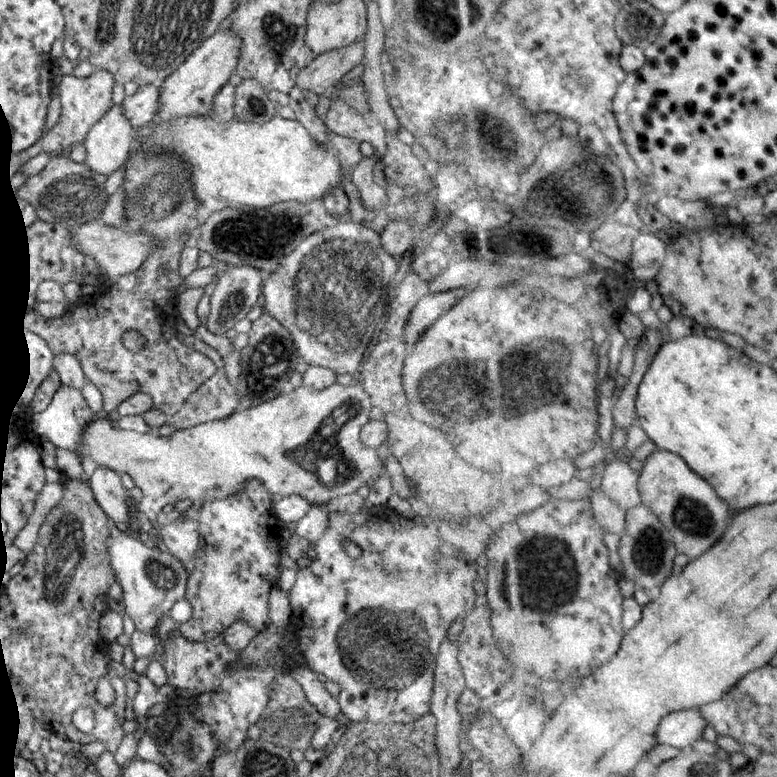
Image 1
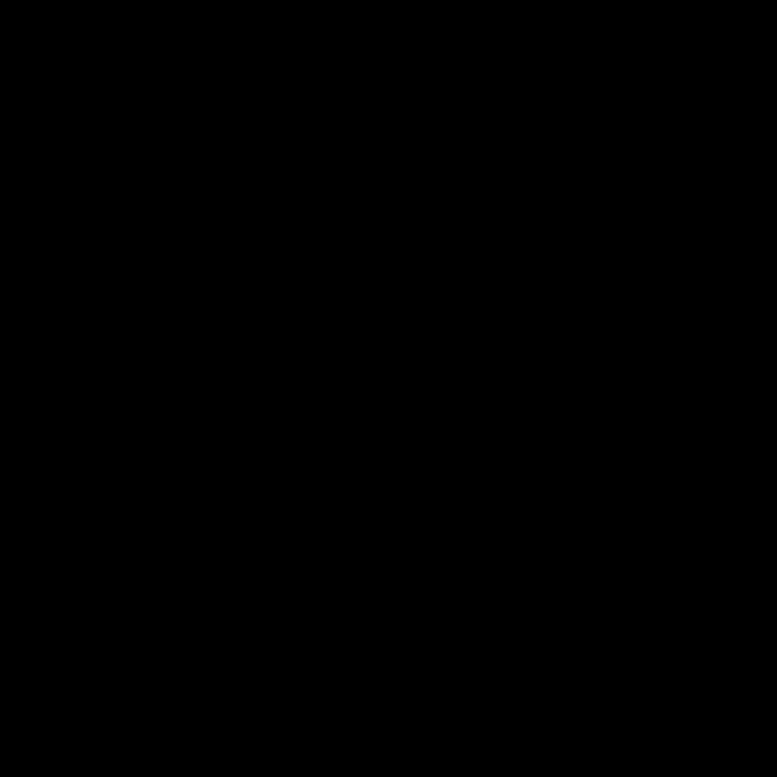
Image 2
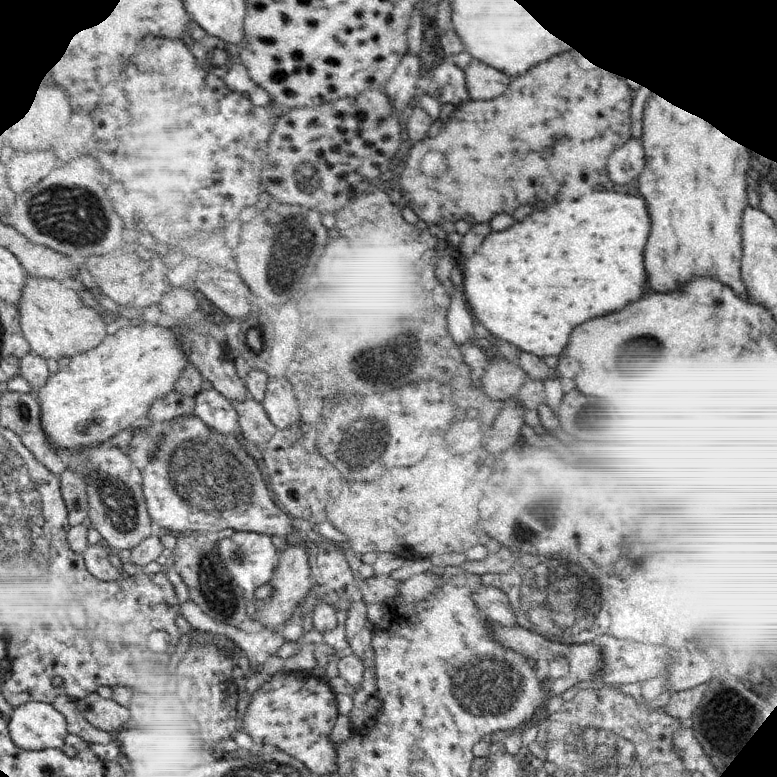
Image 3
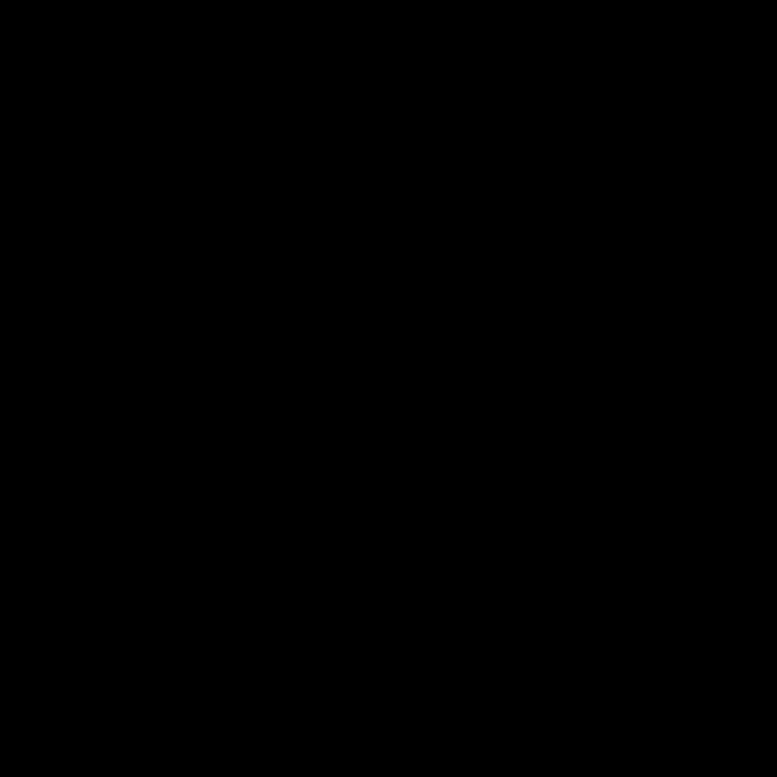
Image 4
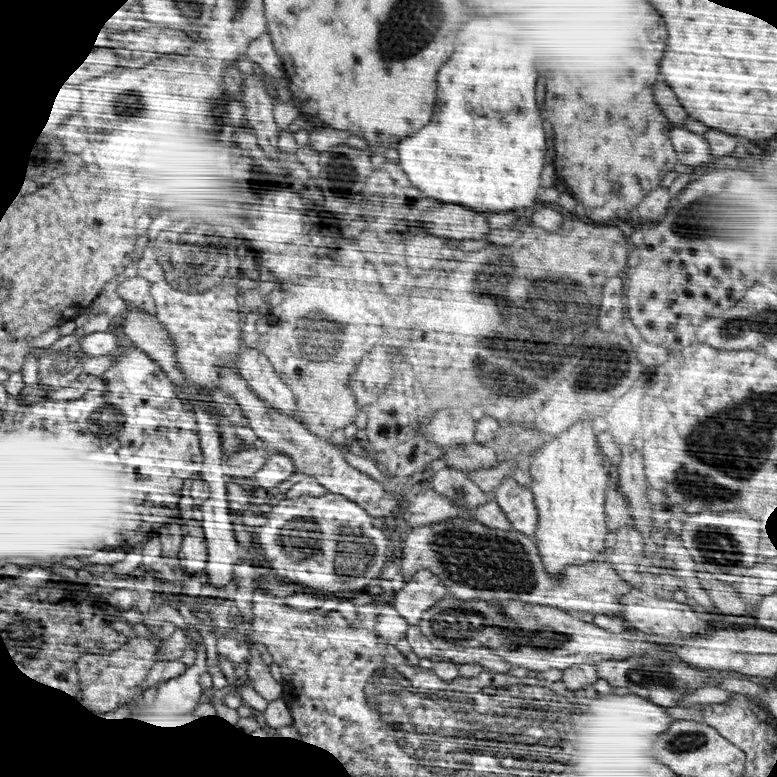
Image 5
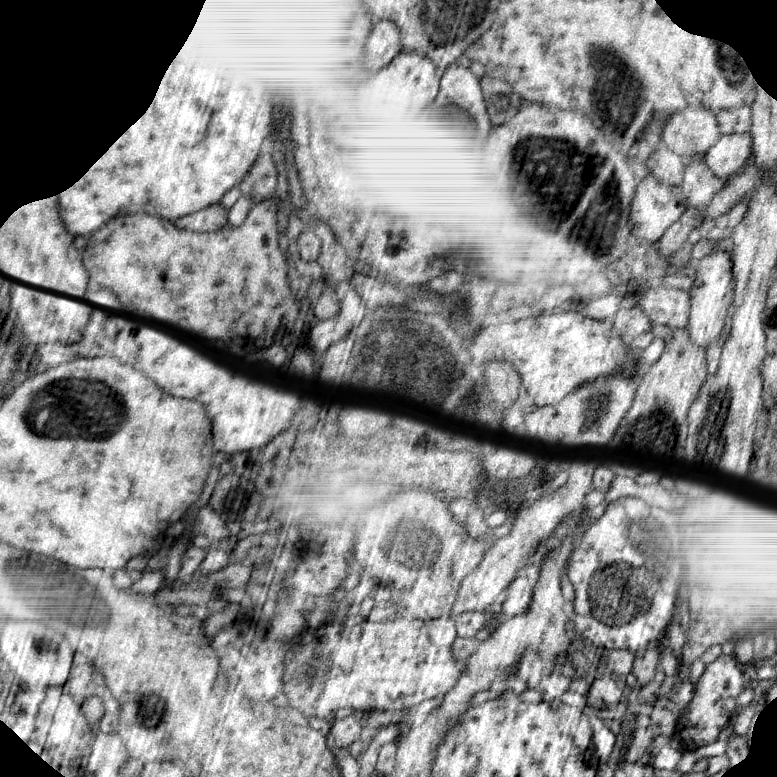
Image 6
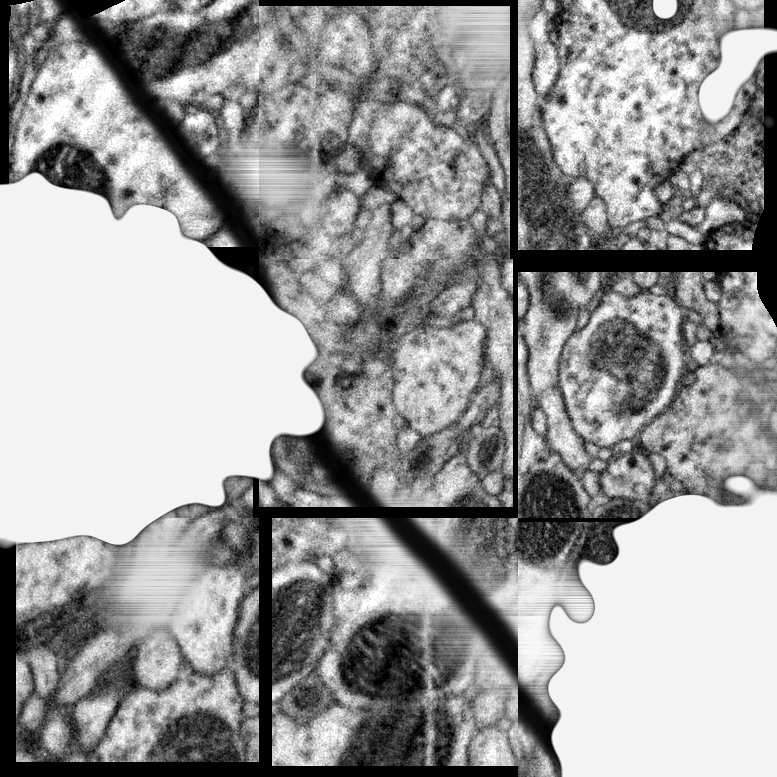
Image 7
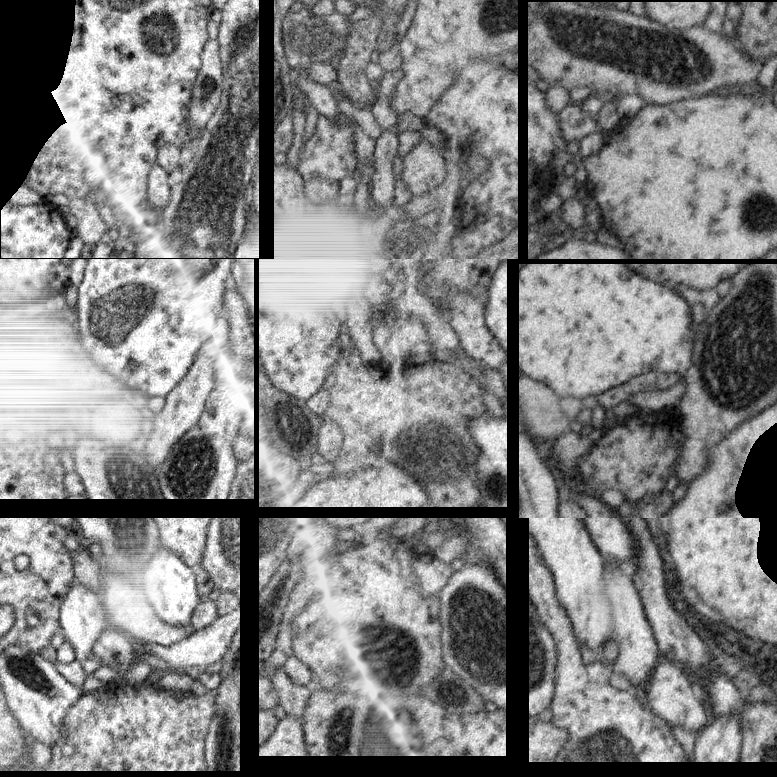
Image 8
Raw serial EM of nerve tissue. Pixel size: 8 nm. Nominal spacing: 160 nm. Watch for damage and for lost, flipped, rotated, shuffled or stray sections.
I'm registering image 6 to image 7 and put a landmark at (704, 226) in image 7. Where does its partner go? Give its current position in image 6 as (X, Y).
(651, 742)

